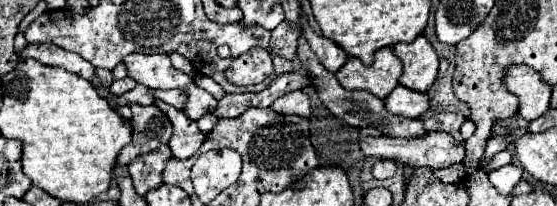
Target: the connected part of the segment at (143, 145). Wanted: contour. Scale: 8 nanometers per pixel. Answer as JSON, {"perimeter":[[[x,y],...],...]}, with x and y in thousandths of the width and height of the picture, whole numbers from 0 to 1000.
{"perimeter":[[[235,510],[235,539],[239,539],[239,568],[235,568],[239,675],[221,723],[221,743],[214,743],[214,762],[210,762],[210,791],[221,820],[228,820],[232,782],[242,782],[246,762],[257,762],[257,752],[278,733],[285,704],[303,694],[307,646],[311,646],[307,587],[278,510],[271,510],[271,519]]]}

